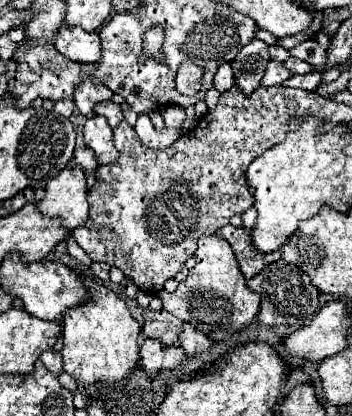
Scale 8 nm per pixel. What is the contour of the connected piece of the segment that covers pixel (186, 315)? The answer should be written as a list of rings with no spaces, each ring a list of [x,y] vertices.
[[[215,235],[199,239],[195,259],[197,259],[195,267],[189,271],[187,279],[179,283],[177,291],[173,293],[161,291],[157,293],[157,297],[163,299],[163,307],[167,311],[175,313],[185,323],[203,331],[209,339],[213,341],[231,339],[231,335],[237,335],[241,329],[245,329],[257,319],[261,299],[247,287],[247,279],[239,271],[231,245],[225,239]]]

